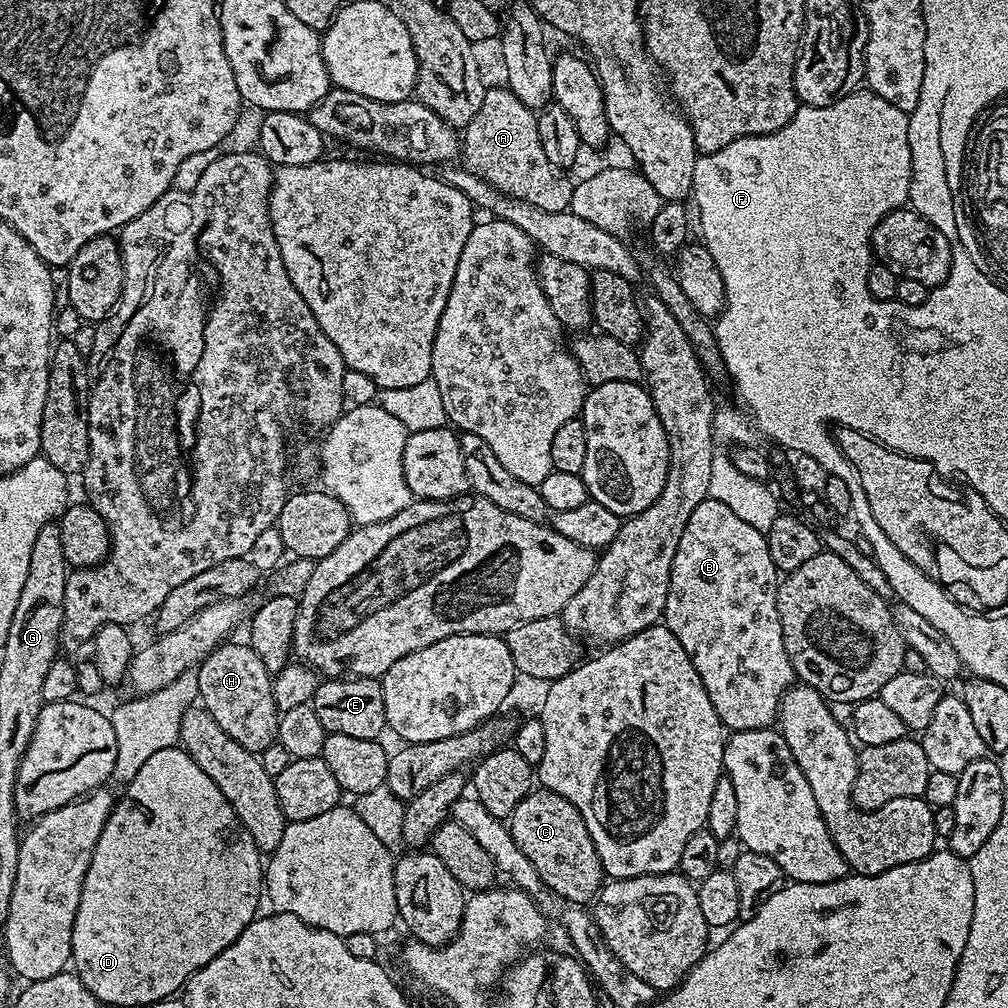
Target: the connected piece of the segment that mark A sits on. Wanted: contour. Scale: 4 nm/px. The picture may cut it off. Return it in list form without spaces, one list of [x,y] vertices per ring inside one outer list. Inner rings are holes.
[[[507,86],[489,88],[482,98],[478,114],[462,132],[462,167],[480,176],[490,187],[498,189],[502,195],[528,200],[540,210],[567,212],[571,206],[573,181],[561,169],[556,168],[546,158],[538,132],[537,113],[519,101]]]

